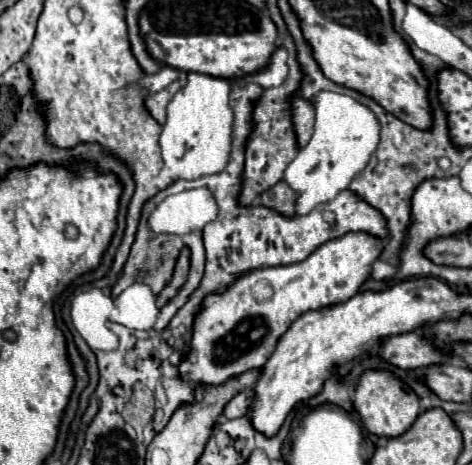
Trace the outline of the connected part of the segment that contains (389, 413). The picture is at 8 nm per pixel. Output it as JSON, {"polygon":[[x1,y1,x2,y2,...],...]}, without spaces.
{"polygon":[[365,370,361,374,359,384,357,384,353,404,355,404,355,410,361,414,361,418,365,422,365,428,371,434,385,436,385,438,401,436,405,430,409,430,409,426,419,416,419,398,417,398,417,394,405,390,401,380,395,378,387,370]]}

